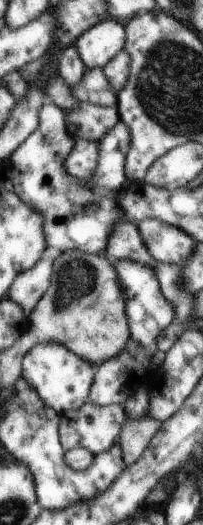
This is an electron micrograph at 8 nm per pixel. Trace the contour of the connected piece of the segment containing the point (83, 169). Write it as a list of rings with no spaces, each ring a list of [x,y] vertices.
[[[80,136],[74,140],[74,148],[65,160],[66,170],[83,184],[90,183],[99,165],[98,143],[84,140]]]

